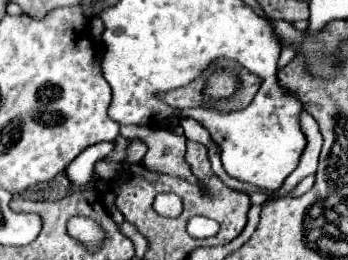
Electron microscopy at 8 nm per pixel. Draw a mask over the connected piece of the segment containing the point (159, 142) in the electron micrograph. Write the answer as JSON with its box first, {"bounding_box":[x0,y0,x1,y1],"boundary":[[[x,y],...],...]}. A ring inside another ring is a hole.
{"bounding_box":[120,124,194,182],"boundary":[[[159,124],[152,126],[122,125],[120,134],[126,139],[138,138],[148,146],[146,156],[142,158],[142,166],[146,170],[178,176],[178,178],[192,182],[194,180],[192,174],[176,174],[176,164],[184,164],[186,137],[161,127],[162,125]],[[130,130],[132,134],[128,136]]]}

